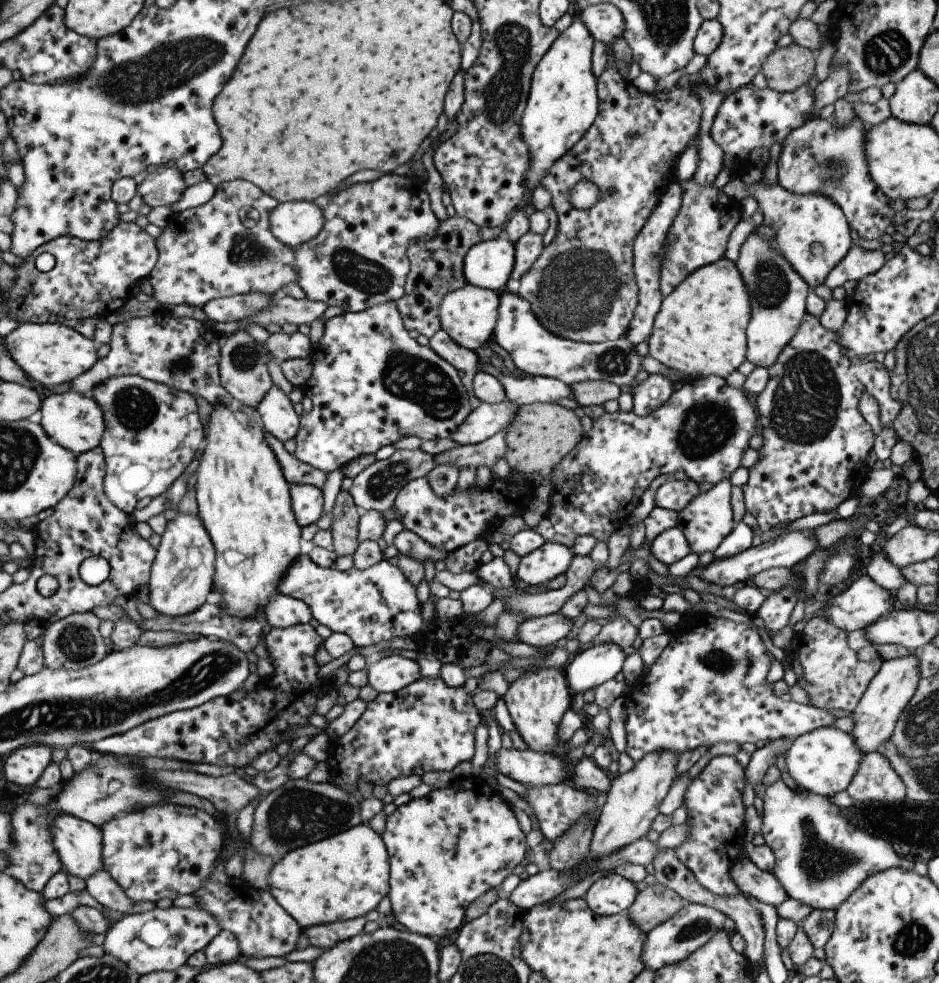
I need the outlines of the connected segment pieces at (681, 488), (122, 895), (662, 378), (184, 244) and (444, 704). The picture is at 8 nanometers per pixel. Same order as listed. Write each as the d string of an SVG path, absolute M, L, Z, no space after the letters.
M671 479L657 487L654 495L654 506L677 512L684 509L688 502L699 493L695 481Z
M107 869L100 870L86 881L87 891L105 909L118 910L123 915L131 914L135 901Z
M651 373L644 380L631 385L632 411L637 416L651 414L669 398L673 392L672 383L669 377L661 373Z
M245 179L222 182L215 187L213 196L205 204L173 213L169 224L156 238L160 257L151 271L148 281L153 296L161 308L175 308L179 305L202 307L207 301L231 295L261 293L275 298L281 295L281 288L289 282L296 282L294 249L279 242L270 233L268 216L277 206L277 201Z
M421 677L395 692L379 693L366 704L365 711L345 734L329 739L328 758L325 761L330 769L327 781L355 795L353 790L357 789L358 776L362 776L371 786L383 786L401 775L420 777L430 770L449 772L459 762L469 761L473 756L473 732L481 722L472 696L463 686L449 688L439 677Z

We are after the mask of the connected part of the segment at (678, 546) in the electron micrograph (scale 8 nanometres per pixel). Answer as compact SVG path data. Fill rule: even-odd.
M673 526L660 532L650 542L650 552L659 562L670 565L689 554L690 548L683 533Z

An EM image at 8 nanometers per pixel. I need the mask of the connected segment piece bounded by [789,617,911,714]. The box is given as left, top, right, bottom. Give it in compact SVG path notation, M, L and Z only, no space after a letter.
M823 617L809 619L799 632L793 633L793 641L789 646L793 655L798 658L801 667L799 684L808 694L809 705L812 707L845 710L851 714L881 663L911 653L899 645L879 645L876 647L878 658L863 662L856 657L856 652L847 646L846 635L844 630L839 630Z

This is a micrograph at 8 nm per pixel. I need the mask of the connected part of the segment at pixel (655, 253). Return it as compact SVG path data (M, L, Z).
M670 182L662 197L658 200L658 205L651 211L649 217L637 233L632 242L632 271L634 281L638 290L637 304L635 305L631 320L627 324L624 337L627 342L635 347L639 342L645 342L651 332L651 327L660 307L662 296L659 290L660 281L660 253L664 248L666 232L671 226L680 205L681 189L679 182Z

